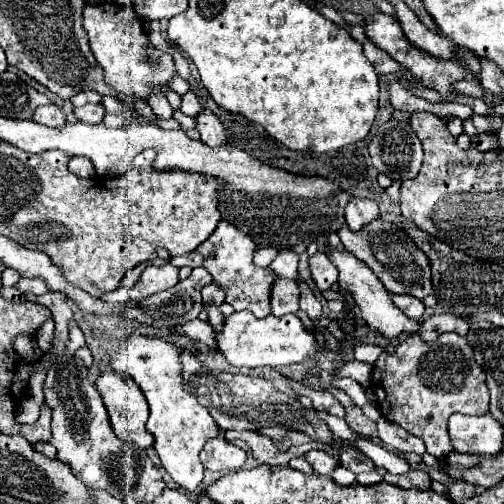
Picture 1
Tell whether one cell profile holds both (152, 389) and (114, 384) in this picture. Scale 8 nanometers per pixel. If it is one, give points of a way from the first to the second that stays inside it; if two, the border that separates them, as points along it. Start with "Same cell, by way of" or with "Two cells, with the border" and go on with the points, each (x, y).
Two cells, with the border (115, 371), (134, 379), (134, 382), (137, 382), (143, 395), (145, 395), (150, 411), (146, 428), (153, 435), (153, 446)

